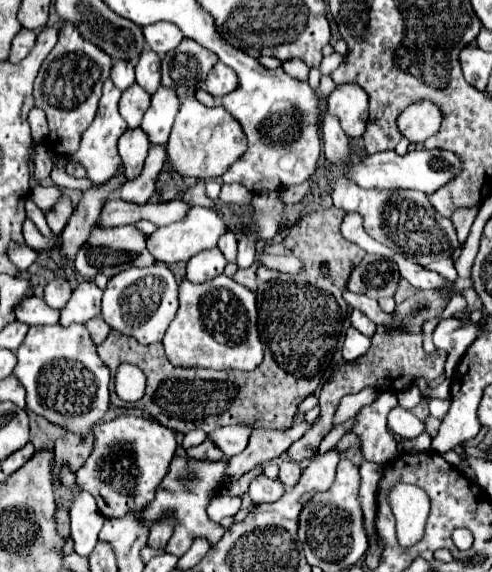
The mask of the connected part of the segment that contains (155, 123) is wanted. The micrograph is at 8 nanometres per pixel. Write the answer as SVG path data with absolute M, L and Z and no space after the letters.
M161 86L155 96L151 96L151 106L145 112L141 124L141 130L147 134L151 144L167 144L177 110L179 100L171 88Z

